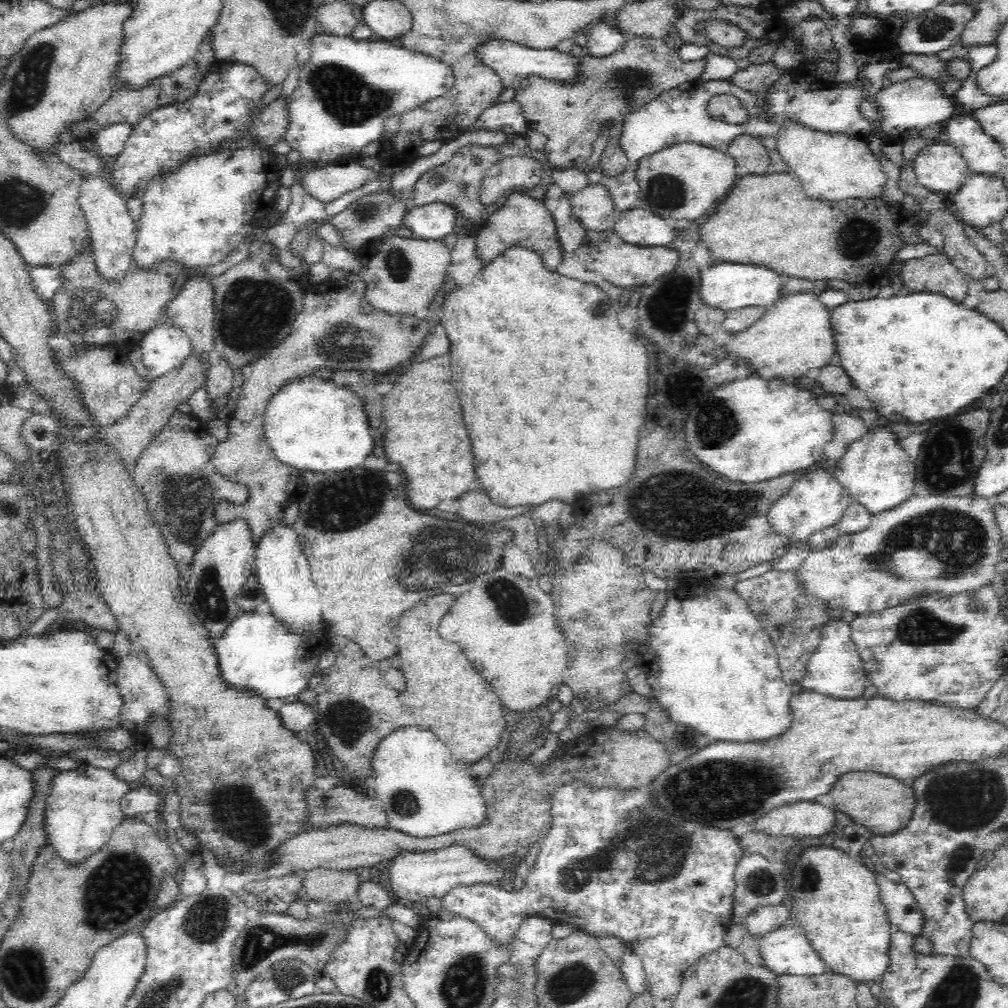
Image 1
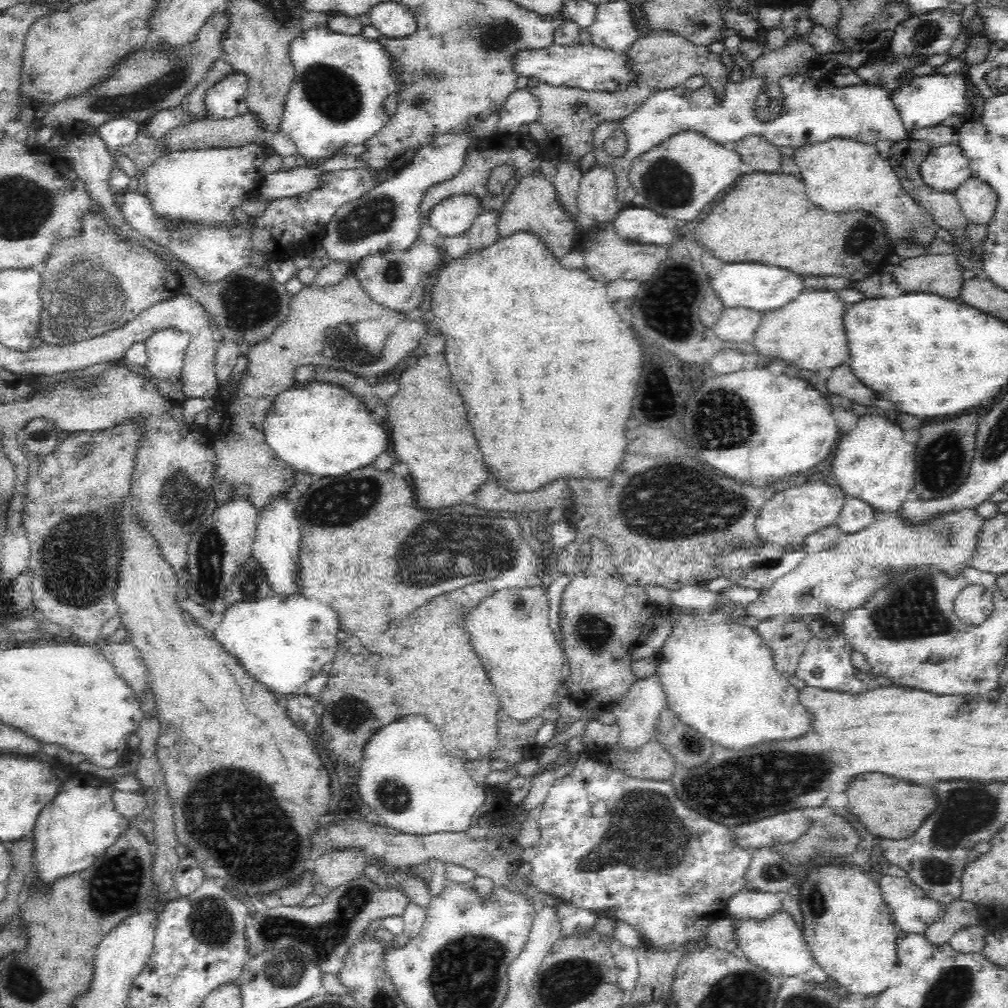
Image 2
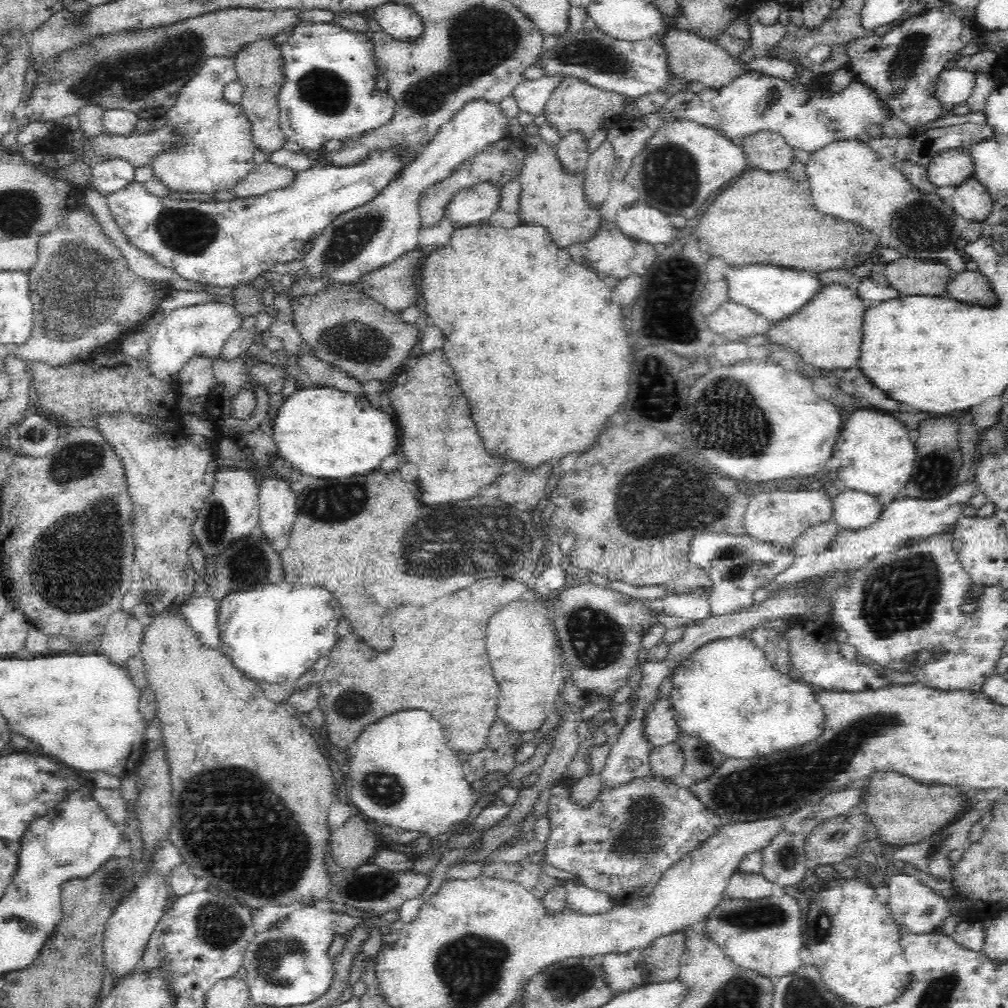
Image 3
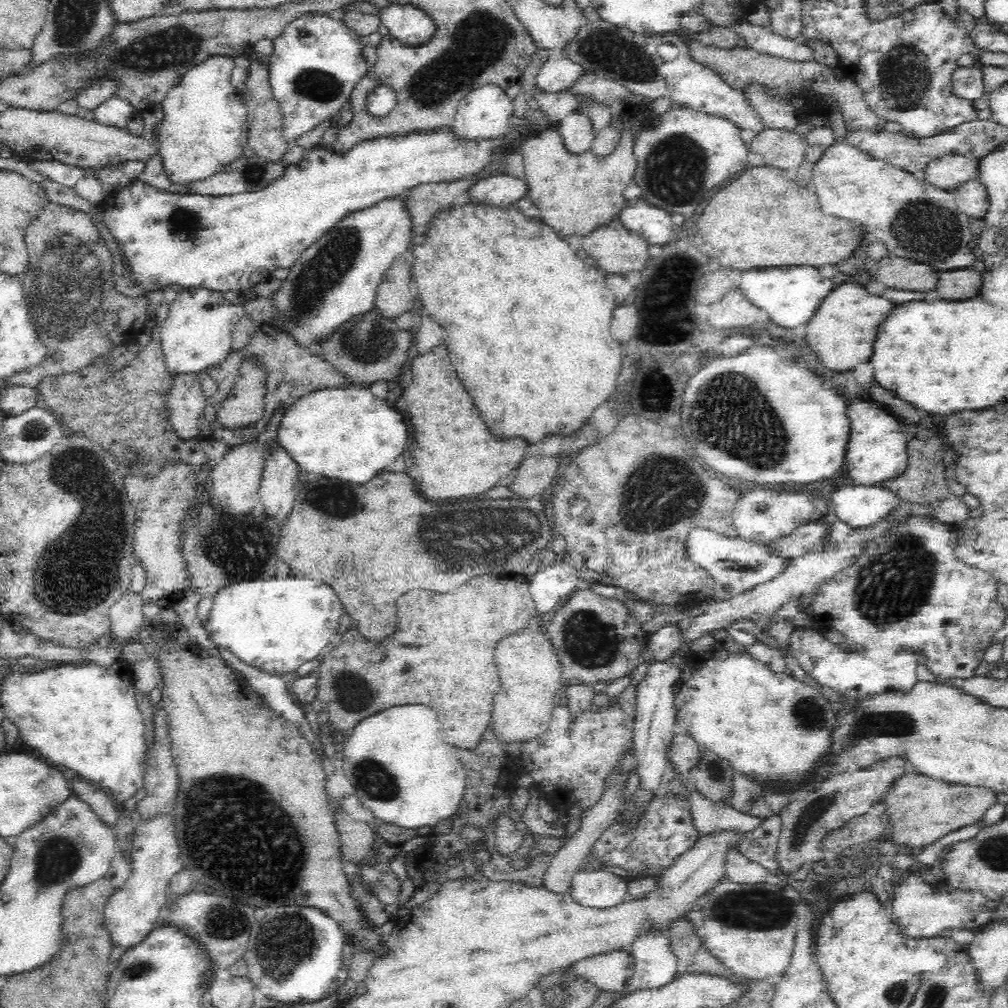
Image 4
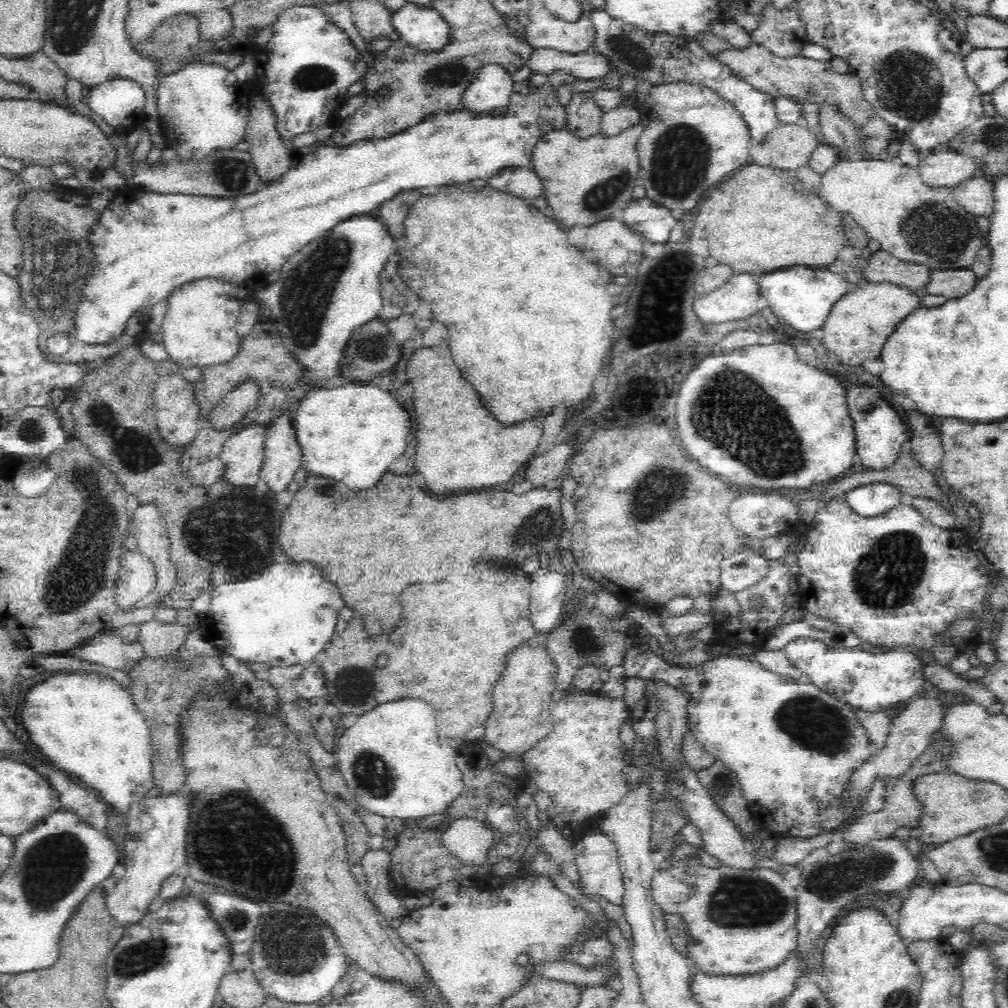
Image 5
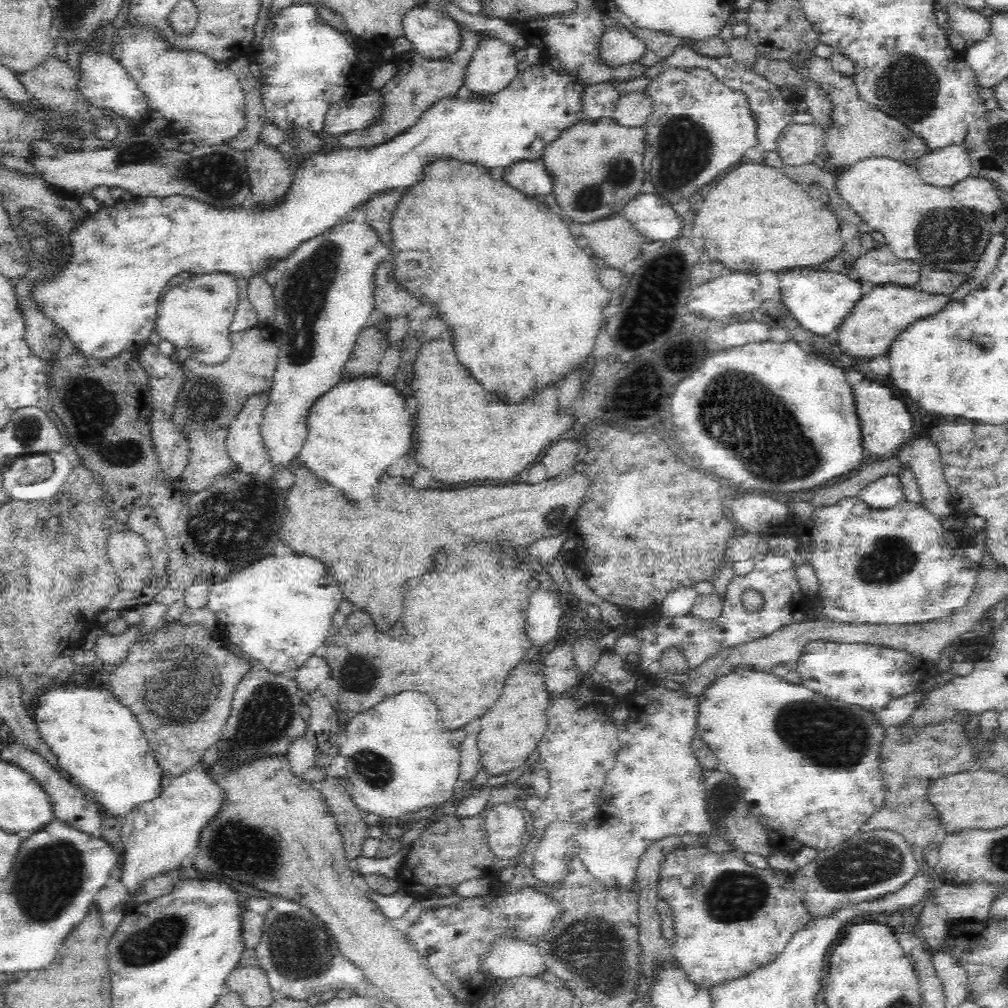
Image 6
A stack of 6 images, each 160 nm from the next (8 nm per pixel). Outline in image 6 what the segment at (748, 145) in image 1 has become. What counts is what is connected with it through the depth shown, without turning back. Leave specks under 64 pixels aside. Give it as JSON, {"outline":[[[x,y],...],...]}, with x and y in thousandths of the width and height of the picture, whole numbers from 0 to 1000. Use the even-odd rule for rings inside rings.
{"outline":[[[786,121],[774,131],[770,151],[778,165],[794,165],[808,162],[816,154],[818,130],[813,123],[790,123]]]}

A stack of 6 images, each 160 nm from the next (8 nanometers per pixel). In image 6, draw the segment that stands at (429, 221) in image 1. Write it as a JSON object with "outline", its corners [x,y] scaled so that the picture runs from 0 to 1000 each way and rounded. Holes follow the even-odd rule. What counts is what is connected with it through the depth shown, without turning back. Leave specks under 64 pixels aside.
{"outline":[[[519,160],[501,166],[499,179],[524,194],[539,197],[549,189],[549,178],[541,163]]]}

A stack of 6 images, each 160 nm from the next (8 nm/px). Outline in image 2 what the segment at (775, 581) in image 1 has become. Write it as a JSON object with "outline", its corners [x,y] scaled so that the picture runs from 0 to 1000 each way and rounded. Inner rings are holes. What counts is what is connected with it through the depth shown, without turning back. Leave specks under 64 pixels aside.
{"outline":[[[772,611],[770,613],[764,613],[764,616],[759,616],[750,623],[754,634],[756,634],[760,642],[766,646],[770,666],[779,673],[789,669],[794,651],[798,649],[800,637],[802,637],[807,630],[805,621],[794,617],[794,613],[794,611]]]}

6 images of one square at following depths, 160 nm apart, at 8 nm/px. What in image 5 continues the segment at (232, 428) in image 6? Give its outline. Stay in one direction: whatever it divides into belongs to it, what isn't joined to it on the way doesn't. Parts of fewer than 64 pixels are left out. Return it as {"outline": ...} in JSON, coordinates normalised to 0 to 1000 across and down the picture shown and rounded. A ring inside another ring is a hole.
{"outline":[[[252,418],[235,424],[223,437],[218,454],[223,460],[222,473],[234,481],[250,481],[258,476],[262,458],[263,422]]]}

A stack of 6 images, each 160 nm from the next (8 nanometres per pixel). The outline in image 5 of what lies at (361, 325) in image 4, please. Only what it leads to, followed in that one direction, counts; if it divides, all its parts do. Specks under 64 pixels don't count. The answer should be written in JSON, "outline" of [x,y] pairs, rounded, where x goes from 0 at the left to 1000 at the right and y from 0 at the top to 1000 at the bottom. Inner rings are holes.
{"outline":[[[373,315],[349,329],[345,343],[341,345],[341,355],[337,357],[338,370],[343,379],[369,378],[370,375],[387,370],[389,364],[396,359],[397,353],[398,347],[390,340],[383,320]]]}

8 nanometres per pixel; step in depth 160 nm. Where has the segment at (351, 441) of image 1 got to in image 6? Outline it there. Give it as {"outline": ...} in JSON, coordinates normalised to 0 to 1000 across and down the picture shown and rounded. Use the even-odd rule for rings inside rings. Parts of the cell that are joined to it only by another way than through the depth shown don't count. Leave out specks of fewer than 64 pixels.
{"outline":[[[374,373],[357,374],[333,383],[314,396],[306,413],[306,428],[300,446],[296,452],[300,460],[306,462],[315,474],[323,476],[327,482],[335,484],[343,496],[357,498],[371,486],[373,474],[407,444],[409,419],[403,407],[403,395],[390,382],[378,378]]]}

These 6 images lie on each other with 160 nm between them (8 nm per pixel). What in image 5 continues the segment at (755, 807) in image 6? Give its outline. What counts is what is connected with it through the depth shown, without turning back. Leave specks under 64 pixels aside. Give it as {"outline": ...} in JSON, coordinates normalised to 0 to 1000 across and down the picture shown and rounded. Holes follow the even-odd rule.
{"outline":[[[625,641],[619,645],[616,667],[624,673],[663,676],[684,687],[684,726],[700,746],[714,754],[731,771],[749,816],[770,833],[776,830],[805,832],[825,823],[833,823],[847,813],[847,808],[859,798],[859,789],[853,789],[850,793],[837,793],[837,790],[841,788],[843,774],[865,748],[861,725],[853,717],[846,701],[813,686],[806,678],[800,675],[790,677],[783,670],[758,664],[750,654],[744,656],[741,652],[733,651],[714,650],[681,664],[660,658],[656,651],[635,641]]]}

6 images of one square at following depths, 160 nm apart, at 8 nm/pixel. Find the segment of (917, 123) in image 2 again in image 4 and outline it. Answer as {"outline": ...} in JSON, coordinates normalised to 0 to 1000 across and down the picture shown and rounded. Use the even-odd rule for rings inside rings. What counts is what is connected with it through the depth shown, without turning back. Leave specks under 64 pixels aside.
{"outline":[[[967,61],[961,65],[950,66],[944,73],[944,82],[946,82],[946,92],[950,96],[968,99],[976,97],[976,67],[978,63]]]}

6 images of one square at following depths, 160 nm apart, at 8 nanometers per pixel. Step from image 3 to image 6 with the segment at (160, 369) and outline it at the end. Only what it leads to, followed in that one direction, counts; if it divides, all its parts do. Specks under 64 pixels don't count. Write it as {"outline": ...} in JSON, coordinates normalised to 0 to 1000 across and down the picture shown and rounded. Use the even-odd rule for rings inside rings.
{"outline":[[[208,269],[204,272],[190,274],[184,283],[167,284],[159,299],[156,300],[156,313],[152,329],[159,332],[160,337],[167,337],[175,347],[189,344],[194,346],[192,354],[198,359],[213,362],[219,360],[229,348],[227,341],[227,323],[230,319],[234,303],[236,302],[236,285],[230,271],[224,269]]]}

